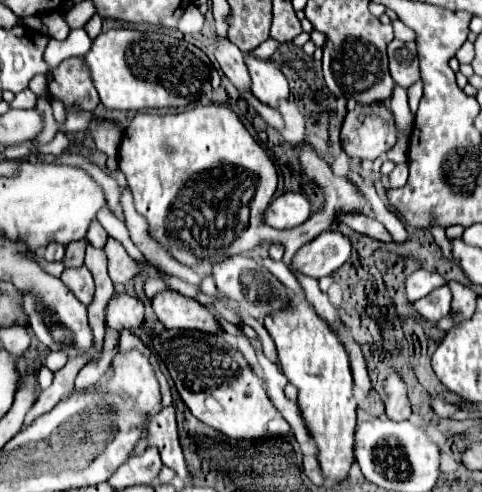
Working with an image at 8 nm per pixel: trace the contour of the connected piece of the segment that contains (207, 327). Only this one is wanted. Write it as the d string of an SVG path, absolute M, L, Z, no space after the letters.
M162 292L152 300L154 312L158 320L166 328L180 330L202 330L202 332L218 332L220 326L214 320L212 312L200 306L192 298L184 298L178 292Z

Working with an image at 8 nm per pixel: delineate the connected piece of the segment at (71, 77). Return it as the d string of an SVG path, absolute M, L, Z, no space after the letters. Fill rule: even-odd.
M68 58L60 62L48 76L50 100L60 100L66 108L96 110L100 98L92 84L90 68L82 58Z

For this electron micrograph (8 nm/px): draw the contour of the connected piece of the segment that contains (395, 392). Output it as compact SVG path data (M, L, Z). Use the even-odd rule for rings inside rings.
M390 374L386 378L386 394L388 398L384 400L384 405L387 417L396 422L408 420L412 408L406 396L406 384L398 374Z

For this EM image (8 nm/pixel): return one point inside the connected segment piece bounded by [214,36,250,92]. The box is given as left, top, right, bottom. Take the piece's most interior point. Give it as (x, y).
(231, 60)

